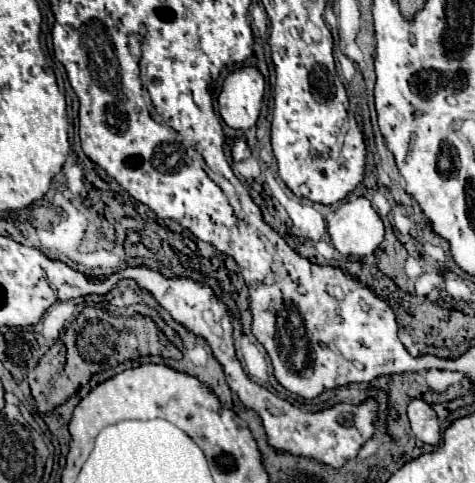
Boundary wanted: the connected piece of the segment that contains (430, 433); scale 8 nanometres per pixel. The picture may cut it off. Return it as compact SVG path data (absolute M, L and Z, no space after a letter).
M412 399L408 405L408 419L414 435L430 445L438 445L440 441L440 425L436 411L424 399Z

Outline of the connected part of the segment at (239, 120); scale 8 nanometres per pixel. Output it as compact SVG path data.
M242 65L228 73L218 95L218 113L232 129L256 125L264 97L264 77L256 65Z

